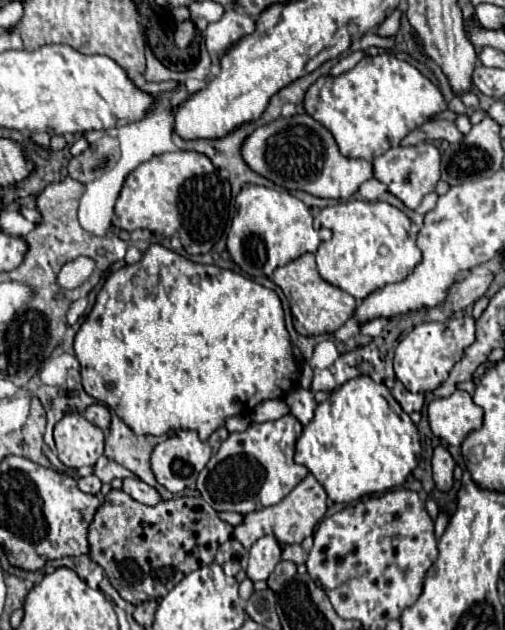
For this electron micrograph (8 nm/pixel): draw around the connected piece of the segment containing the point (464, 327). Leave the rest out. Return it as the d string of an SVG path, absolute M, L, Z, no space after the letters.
M454 316L446 322L424 322L416 326L398 346L394 354L394 372L396 378L410 392L432 392L440 386L454 364L462 360L464 348L474 344L476 340L476 320L474 316Z

